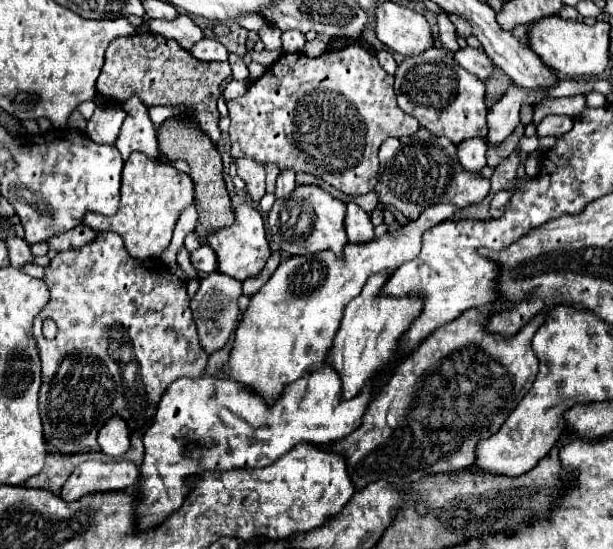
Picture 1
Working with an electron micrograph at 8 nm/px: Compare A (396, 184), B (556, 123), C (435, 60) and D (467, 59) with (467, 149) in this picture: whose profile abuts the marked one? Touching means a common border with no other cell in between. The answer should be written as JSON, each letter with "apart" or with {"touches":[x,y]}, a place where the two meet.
{"A":{"touches":[461,163]},"B":"apart","C":{"touches":[471,138]},"D":"apart"}

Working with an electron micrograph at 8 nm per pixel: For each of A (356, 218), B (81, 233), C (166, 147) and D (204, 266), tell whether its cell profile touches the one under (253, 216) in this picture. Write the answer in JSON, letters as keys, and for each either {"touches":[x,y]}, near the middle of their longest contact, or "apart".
{"A":"apart","B":"apart","C":{"touches":[223,227]},"D":{"touches":[214,254]}}

